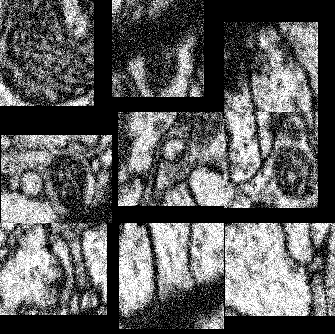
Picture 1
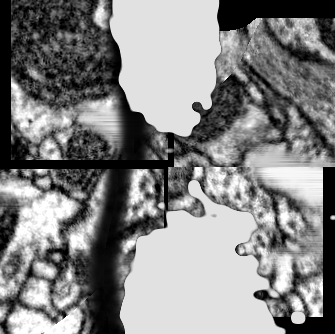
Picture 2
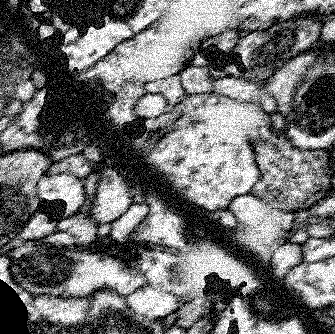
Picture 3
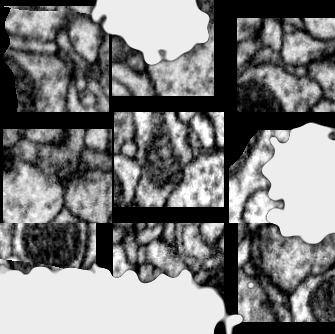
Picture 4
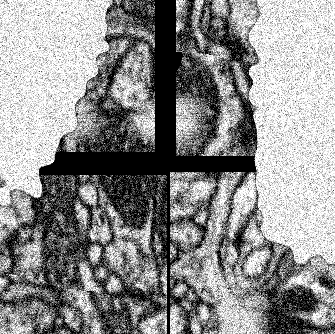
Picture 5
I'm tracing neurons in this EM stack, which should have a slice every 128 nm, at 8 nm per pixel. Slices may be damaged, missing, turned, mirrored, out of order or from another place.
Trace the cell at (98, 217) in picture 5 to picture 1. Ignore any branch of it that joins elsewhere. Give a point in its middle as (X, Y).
(289, 181)

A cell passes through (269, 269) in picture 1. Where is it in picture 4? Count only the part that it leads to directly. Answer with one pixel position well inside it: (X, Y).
(207, 51)

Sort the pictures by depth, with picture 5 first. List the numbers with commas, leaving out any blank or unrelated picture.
5, 4, 3, 2, 1

